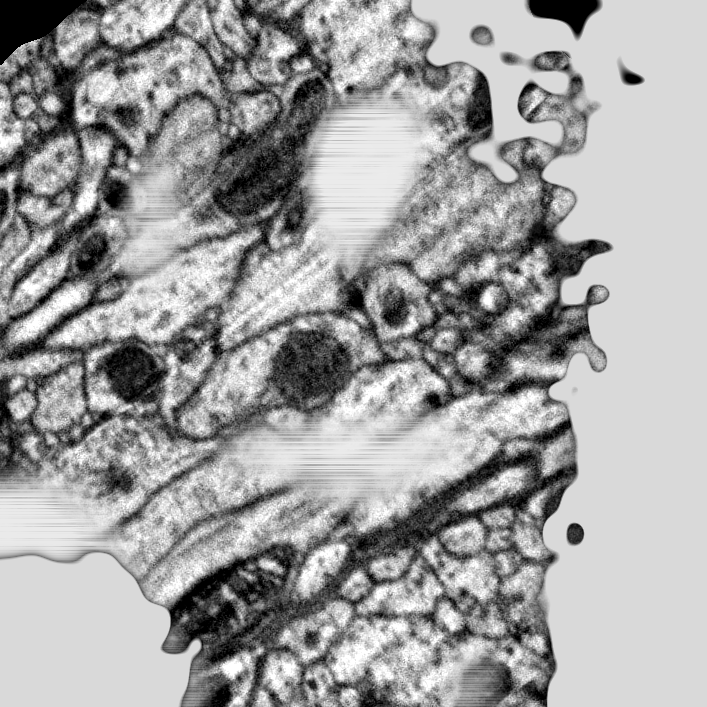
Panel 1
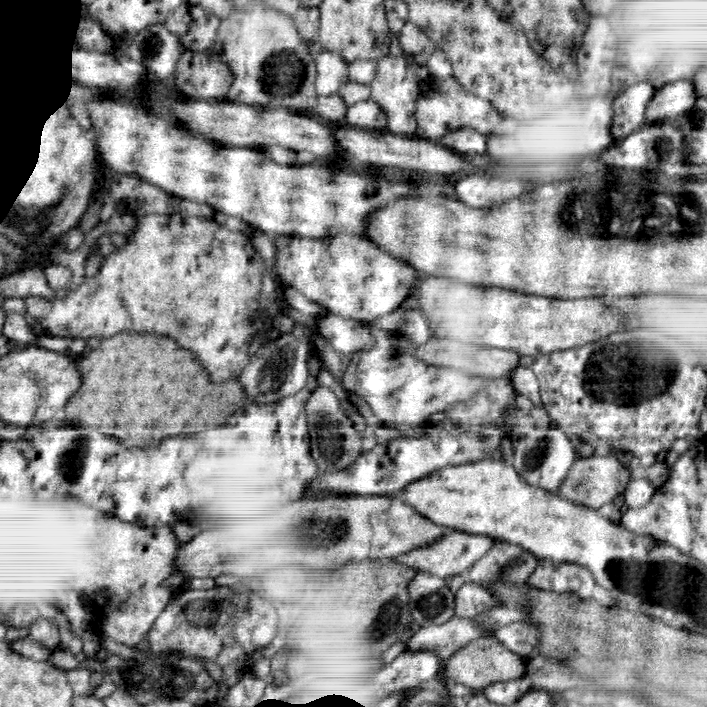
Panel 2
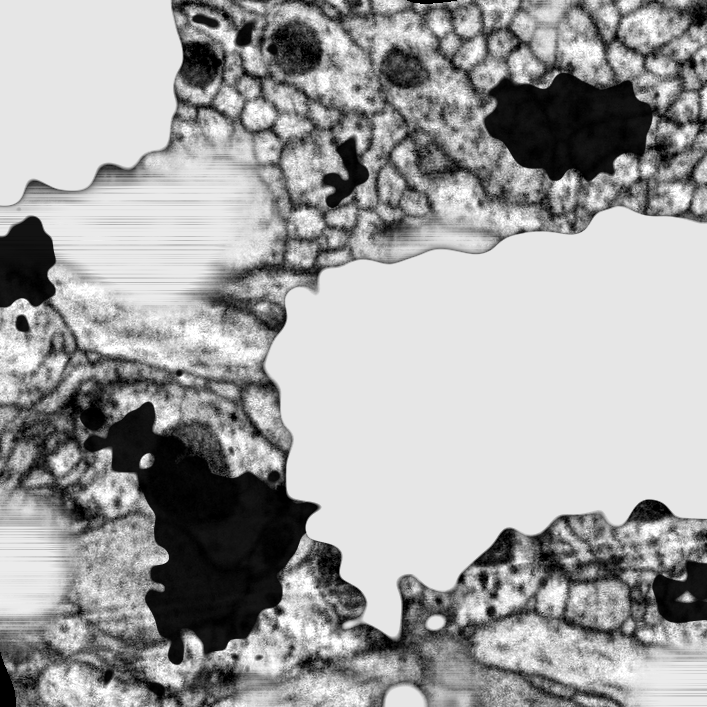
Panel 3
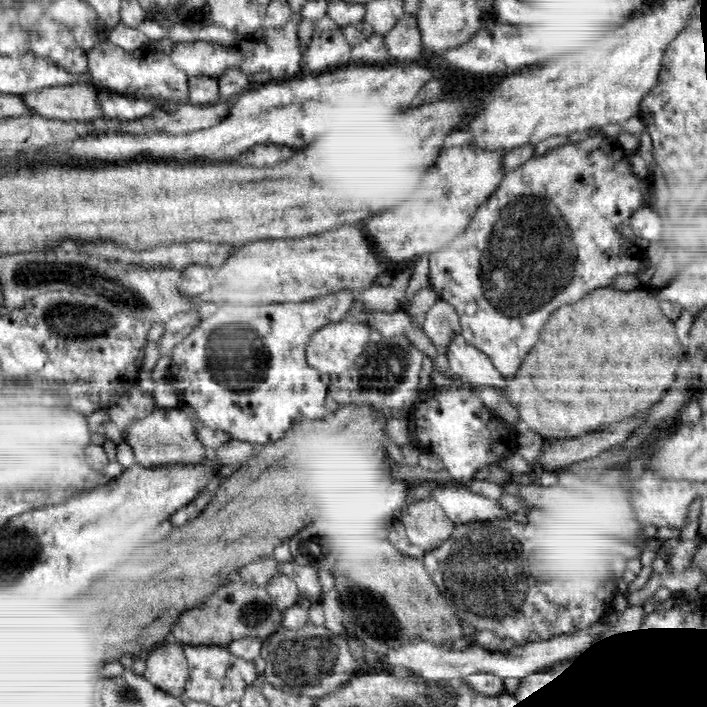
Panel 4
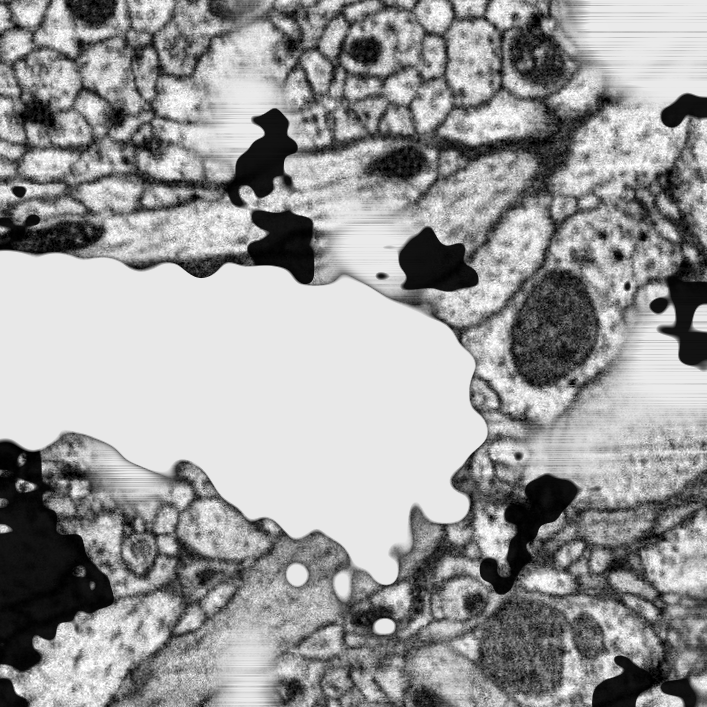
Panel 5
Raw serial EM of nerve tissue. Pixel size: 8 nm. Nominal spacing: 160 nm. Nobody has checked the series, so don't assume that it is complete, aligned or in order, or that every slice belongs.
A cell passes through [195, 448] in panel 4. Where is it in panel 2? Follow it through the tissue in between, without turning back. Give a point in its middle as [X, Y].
[593, 482]

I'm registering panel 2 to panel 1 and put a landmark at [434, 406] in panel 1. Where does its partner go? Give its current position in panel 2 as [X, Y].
[323, 243]

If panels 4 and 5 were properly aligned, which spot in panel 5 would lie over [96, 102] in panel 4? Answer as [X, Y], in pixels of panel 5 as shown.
[117, 192]

